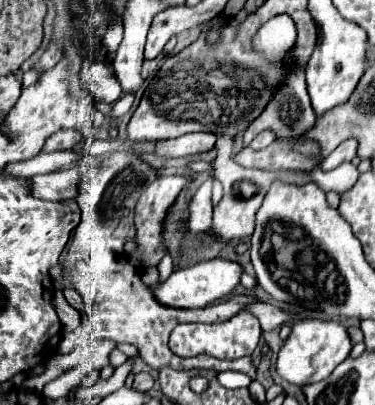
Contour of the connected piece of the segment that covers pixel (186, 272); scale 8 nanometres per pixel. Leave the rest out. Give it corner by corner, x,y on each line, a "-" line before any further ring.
221,258
203,260
193,266
175,270
167,278
167,282
163,282
161,286
155,288
153,296
157,298
159,304
169,306
169,308
205,308
207,304
229,296
233,292
233,288
239,284
241,272
243,272
243,268
237,262
229,262
229,260
221,260

